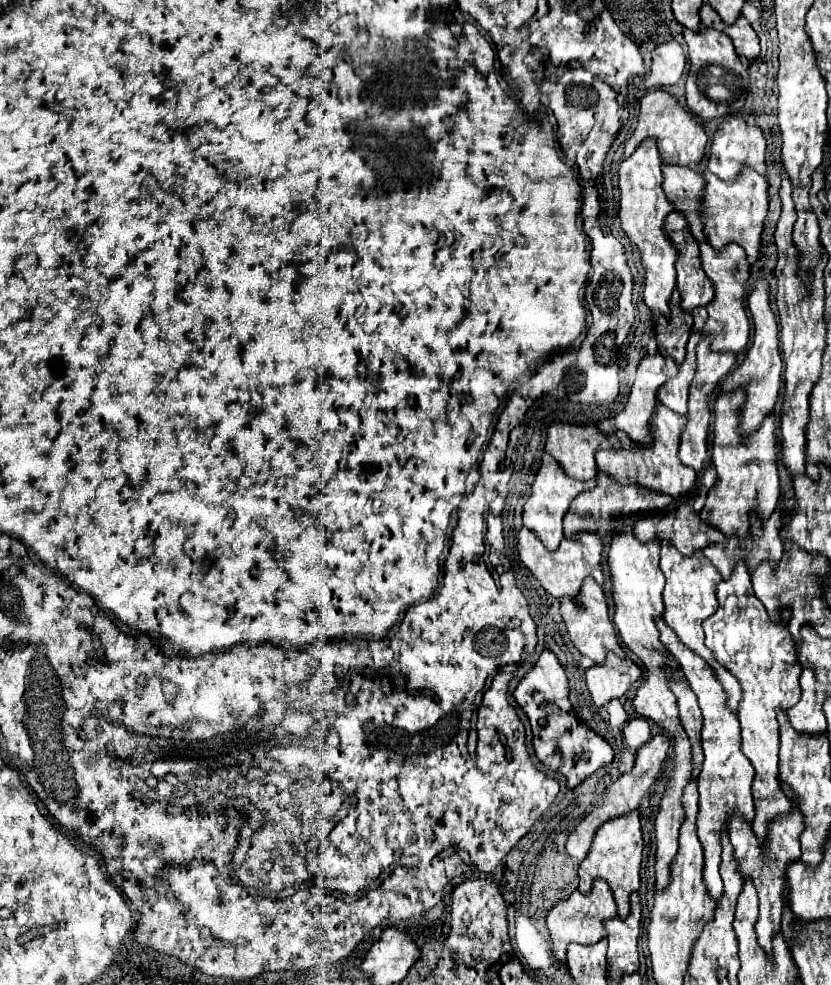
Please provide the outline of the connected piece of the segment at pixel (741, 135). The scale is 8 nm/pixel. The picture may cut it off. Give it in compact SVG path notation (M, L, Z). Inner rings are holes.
M739 116L727 118L721 122L719 130L715 132L713 144L711 144L711 158L709 158L709 170L721 178L721 180L735 180L743 168L753 168L761 176L767 174L767 164L765 164L765 154L767 154L767 142L757 126L749 126L745 120Z

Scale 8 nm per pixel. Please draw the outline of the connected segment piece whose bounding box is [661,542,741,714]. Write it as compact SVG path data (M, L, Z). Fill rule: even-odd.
M671 542L661 544L661 570L663 570L665 578L667 578L667 584L665 584L665 590L663 590L663 602L665 602L663 618L665 618L667 626L677 634L677 638L689 650L699 654L713 668L715 678L719 680L719 684L723 686L723 690L727 694L727 708L733 714L737 714L739 702L741 702L741 684L725 666L719 666L719 662L715 662L713 654L703 644L703 640L705 640L703 620L713 616L715 610L717 610L715 590L717 590L717 584L721 582L719 572L707 562L707 558L703 558L701 552L693 554L693 556L683 556L683 554L679 554L679 550L675 546L671 546Z

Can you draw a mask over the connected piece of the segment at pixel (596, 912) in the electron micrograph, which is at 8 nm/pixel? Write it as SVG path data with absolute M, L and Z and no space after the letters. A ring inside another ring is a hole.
M595 884L591 894L575 894L573 892L569 898L557 902L547 914L547 928L549 928L551 940L553 940L555 956L561 962L565 962L569 942L577 942L577 944L599 942L601 938L607 936L607 932L603 930L603 920L609 920L615 916L617 916L617 906L615 906L615 900L613 900L609 886L605 886L605 884Z

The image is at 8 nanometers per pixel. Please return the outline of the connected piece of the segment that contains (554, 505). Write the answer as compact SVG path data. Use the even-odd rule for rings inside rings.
M543 454L541 460L541 468L537 472L537 478L533 482L533 492L529 496L529 500L523 506L523 524L535 532L535 536L543 542L543 546L547 550L555 550L559 546L559 542L563 540L563 518L567 514L569 504L573 502L573 498L585 490L595 488L595 480L587 480L587 482L579 482L575 478L569 478L567 474L563 474L561 466L555 462L555 458L551 458L549 454Z

